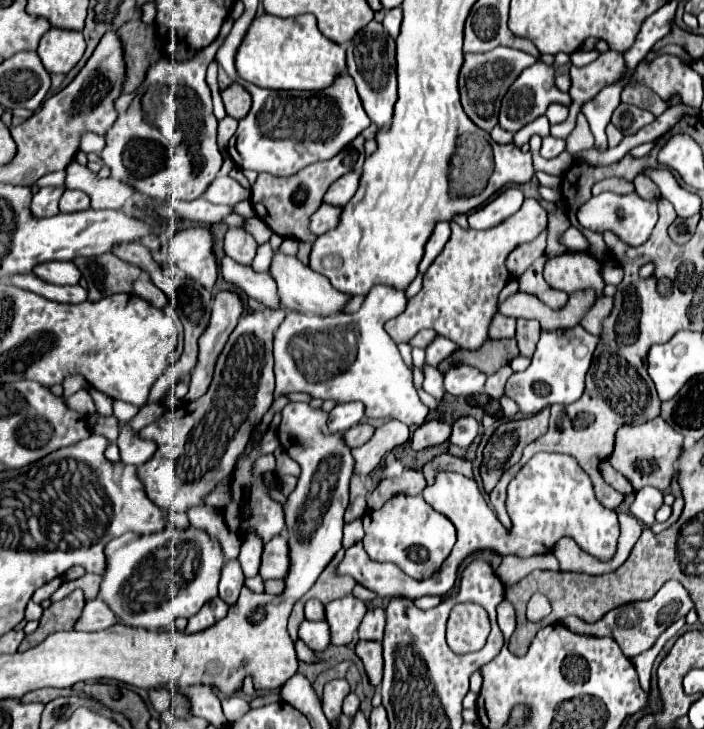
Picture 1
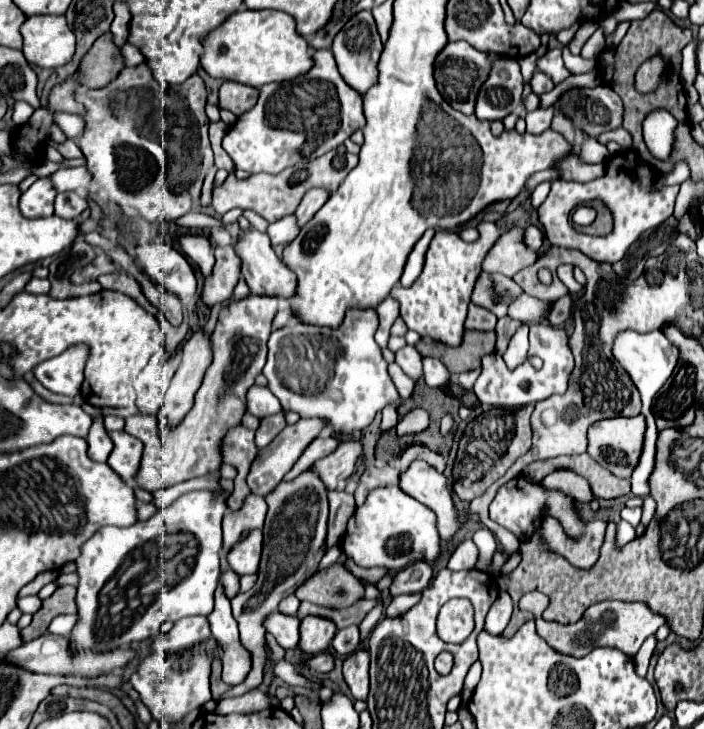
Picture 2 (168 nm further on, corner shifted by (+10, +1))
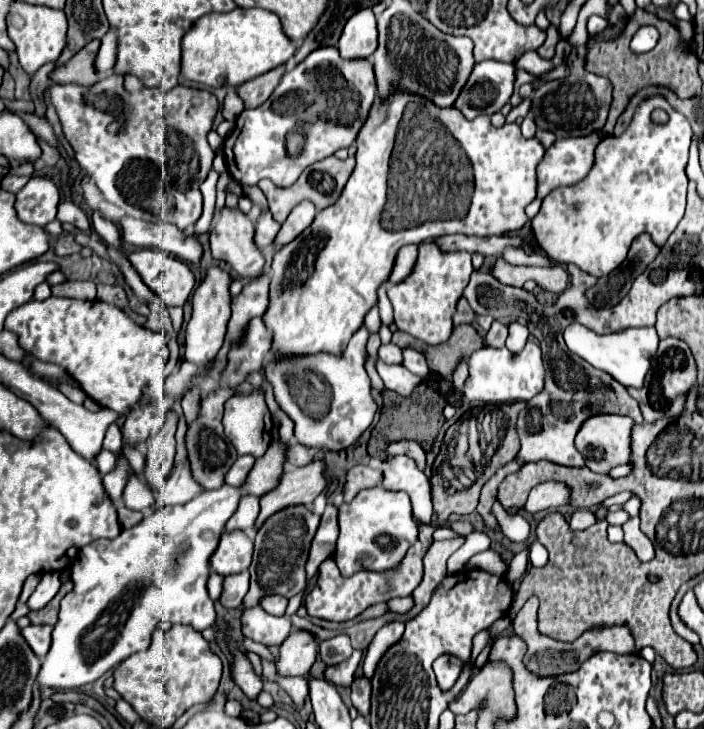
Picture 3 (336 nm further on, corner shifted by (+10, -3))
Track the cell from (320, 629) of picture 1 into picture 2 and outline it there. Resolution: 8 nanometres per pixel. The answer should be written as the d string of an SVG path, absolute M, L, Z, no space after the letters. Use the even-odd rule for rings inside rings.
M272 612L264 620L266 632L270 632L284 650L296 648L296 644L298 644L298 624L300 624L300 620L296 616L286 616L282 612Z

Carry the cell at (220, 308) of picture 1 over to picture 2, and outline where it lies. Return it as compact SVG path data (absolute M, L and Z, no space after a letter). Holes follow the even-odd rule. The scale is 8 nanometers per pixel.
M198 330L182 346L180 368L176 370L170 382L170 390L164 396L164 406L157 414L159 429L166 424L170 428L176 428L190 412L198 384L202 384L206 366L210 366L210 340L202 330Z

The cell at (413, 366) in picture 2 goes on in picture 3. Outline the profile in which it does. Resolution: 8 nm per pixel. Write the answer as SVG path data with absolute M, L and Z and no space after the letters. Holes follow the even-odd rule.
M382 344L378 354L386 364L402 364L402 350L396 344Z

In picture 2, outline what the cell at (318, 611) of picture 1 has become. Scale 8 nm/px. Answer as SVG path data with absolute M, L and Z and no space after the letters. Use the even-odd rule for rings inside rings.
M290 594L290 596L286 596L286 598L278 604L278 610L280 610L282 614L296 614L298 606L300 606L300 600L298 600L294 594Z

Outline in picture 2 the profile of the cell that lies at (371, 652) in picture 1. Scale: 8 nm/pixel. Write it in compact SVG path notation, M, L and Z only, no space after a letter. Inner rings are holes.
M356 650L348 658L344 658L344 680L354 696L354 700L366 700L368 696L368 652Z

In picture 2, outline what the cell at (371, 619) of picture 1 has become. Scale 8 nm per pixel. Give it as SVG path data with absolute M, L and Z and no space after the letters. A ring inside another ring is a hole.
M348 626L348 628L342 628L336 632L330 646L338 656L350 656L358 650L358 640L360 640L358 626Z

